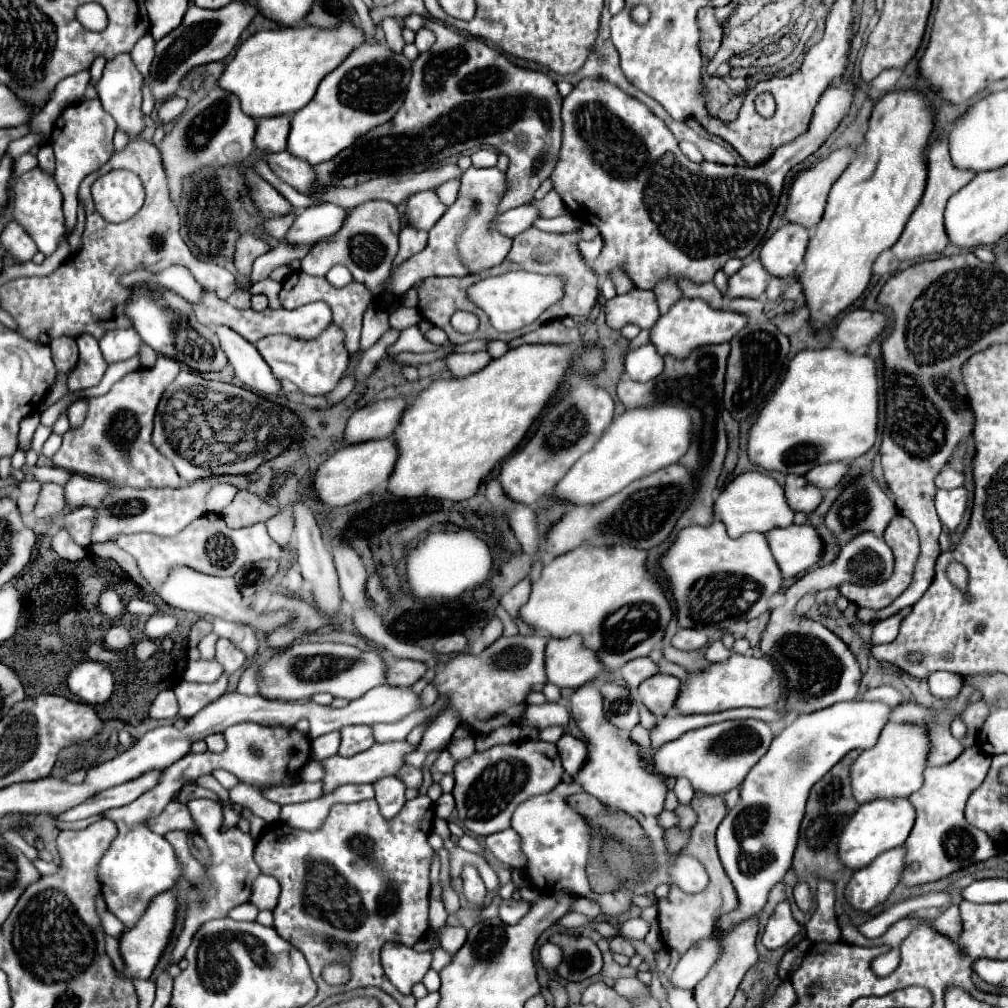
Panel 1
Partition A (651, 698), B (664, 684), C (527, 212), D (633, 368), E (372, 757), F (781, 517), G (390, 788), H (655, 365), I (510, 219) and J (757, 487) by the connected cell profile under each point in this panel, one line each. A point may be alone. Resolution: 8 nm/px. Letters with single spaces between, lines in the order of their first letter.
A B
C I
D H
E
F J
G

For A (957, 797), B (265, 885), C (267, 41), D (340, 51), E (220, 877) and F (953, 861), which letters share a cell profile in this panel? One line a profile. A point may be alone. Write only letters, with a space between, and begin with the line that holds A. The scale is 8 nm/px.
A F
B
C D
E

